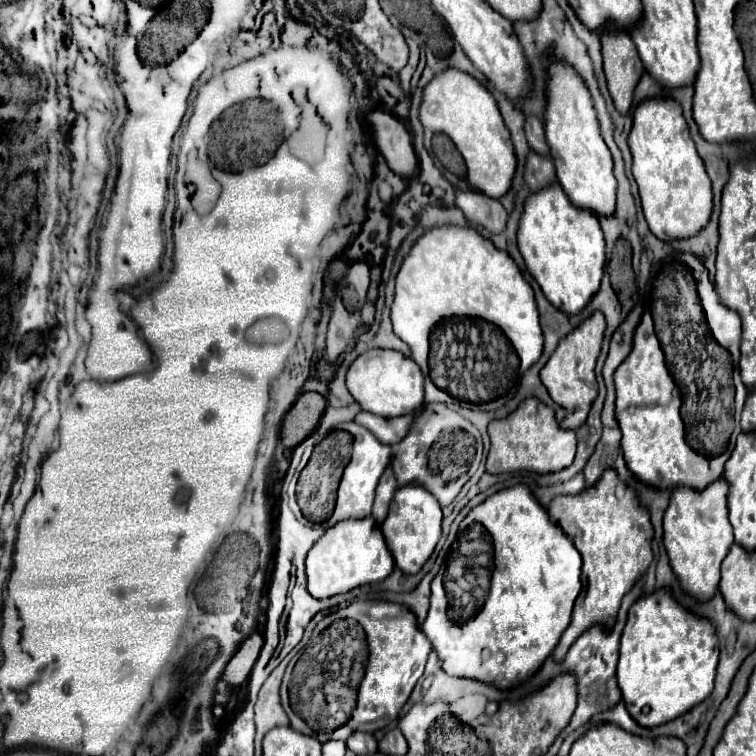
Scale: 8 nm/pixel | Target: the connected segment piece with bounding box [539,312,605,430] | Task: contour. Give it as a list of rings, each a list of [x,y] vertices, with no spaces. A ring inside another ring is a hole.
[[[593,312],[573,332],[569,332],[563,340],[559,340],[555,352],[539,372],[541,382],[549,390],[553,402],[557,402],[567,410],[567,418],[561,422],[561,428],[571,428],[571,430],[579,428],[585,422],[591,402],[597,396],[599,388],[595,380],[595,362],[601,352],[603,332],[605,332],[605,318],[601,312]]]

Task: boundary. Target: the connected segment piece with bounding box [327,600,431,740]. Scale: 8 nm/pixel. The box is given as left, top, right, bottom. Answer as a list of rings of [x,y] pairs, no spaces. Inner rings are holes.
[[[357,600],[347,608],[335,612],[335,616],[347,616],[357,620],[367,634],[368,659],[363,684],[359,686],[357,706],[351,712],[351,720],[335,732],[327,732],[327,740],[347,740],[355,730],[375,732],[385,728],[393,718],[397,718],[401,706],[407,702],[413,686],[423,674],[427,656],[431,652],[431,642],[423,634],[421,626],[415,620],[415,614],[403,604],[393,604],[385,600]]]

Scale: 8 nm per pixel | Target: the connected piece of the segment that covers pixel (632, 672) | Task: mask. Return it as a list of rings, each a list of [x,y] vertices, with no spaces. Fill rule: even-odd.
[[[655,588],[653,594],[641,596],[633,602],[627,614],[627,624],[619,642],[617,682],[631,716],[641,726],[657,726],[687,712],[711,694],[715,668],[719,662],[719,638],[715,624],[703,616],[685,610],[667,588]]]

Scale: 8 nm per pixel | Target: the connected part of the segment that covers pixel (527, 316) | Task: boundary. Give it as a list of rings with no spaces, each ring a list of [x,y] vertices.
[[[443,224],[429,228],[405,256],[395,276],[395,298],[391,304],[393,332],[409,344],[411,358],[419,364],[425,378],[425,402],[455,402],[453,396],[435,388],[427,372],[427,336],[431,324],[439,316],[487,316],[495,320],[519,354],[523,370],[527,370],[543,350],[543,334],[539,332],[539,312],[529,282],[513,258],[493,246],[489,238],[471,226]]]

